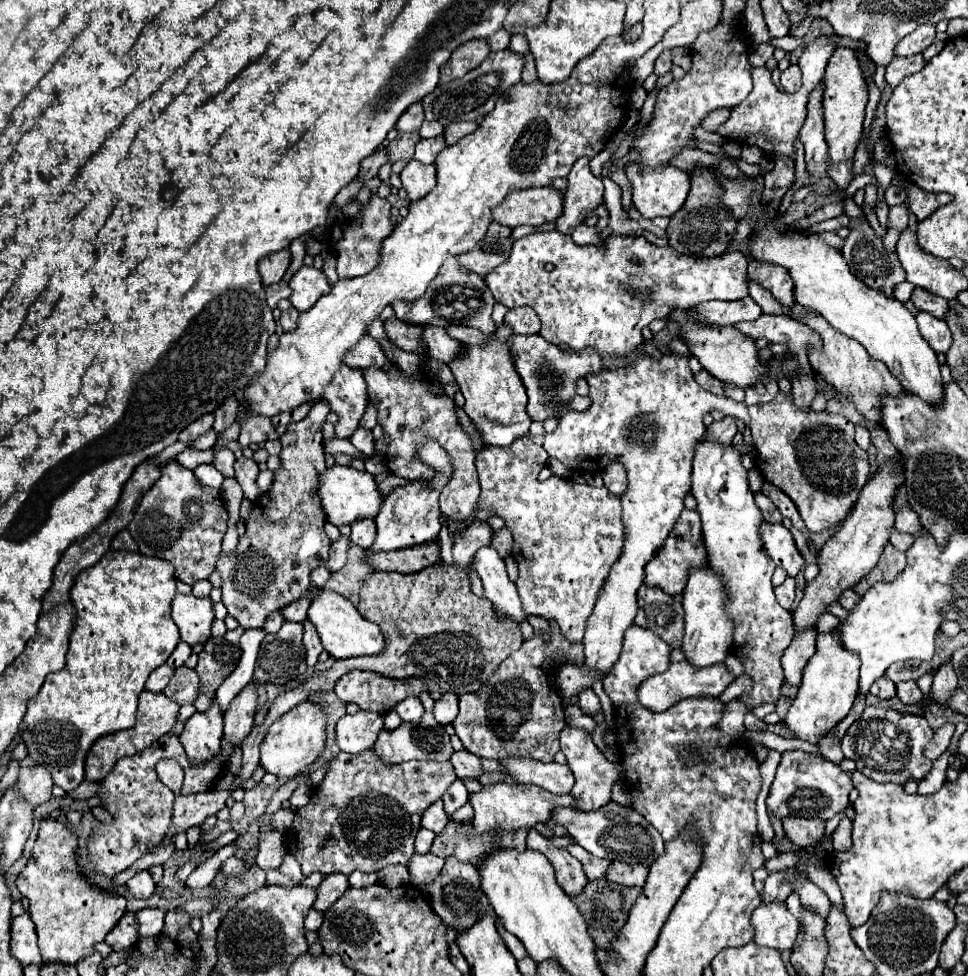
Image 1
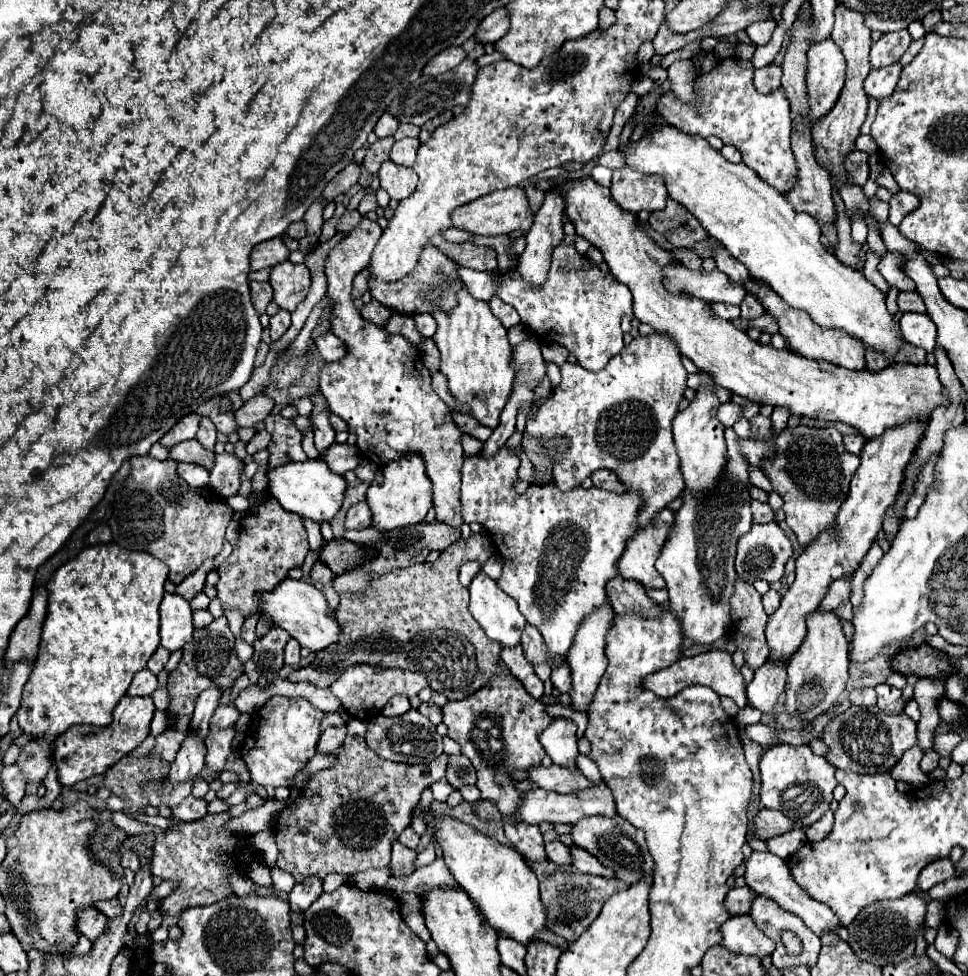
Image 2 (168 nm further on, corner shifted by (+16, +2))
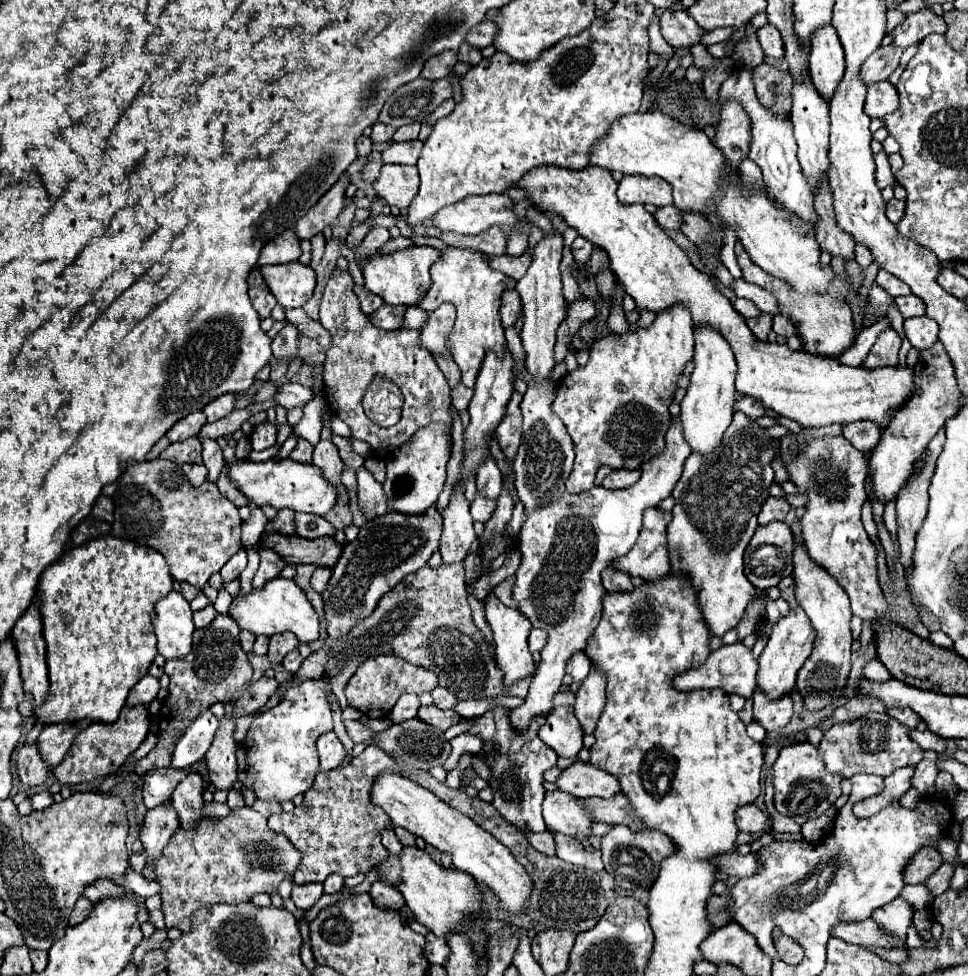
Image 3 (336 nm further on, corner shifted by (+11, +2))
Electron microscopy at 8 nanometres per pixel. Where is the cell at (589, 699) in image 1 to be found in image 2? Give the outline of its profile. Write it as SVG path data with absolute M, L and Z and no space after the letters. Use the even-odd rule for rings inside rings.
M562 666L562 668L556 668L552 670L552 684L554 688L558 688L560 692L568 694L572 690L572 684L570 684L570 670L568 666Z

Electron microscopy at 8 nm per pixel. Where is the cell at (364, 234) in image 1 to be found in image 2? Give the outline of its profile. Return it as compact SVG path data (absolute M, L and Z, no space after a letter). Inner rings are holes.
M362 216L360 224L348 232L326 258L328 296L336 300L330 312L332 332L344 340L348 352L342 360L324 364L320 370L320 390L334 414L348 422L348 432L358 436L362 456L378 468L396 462L406 454L418 454L426 464L426 474L432 480L432 506L436 520L460 528L460 466L462 466L462 432L450 416L450 408L434 394L430 372L422 364L420 352L400 334L390 334L384 328L364 320L356 312L350 298L354 276L370 262L372 250L382 236L378 222Z

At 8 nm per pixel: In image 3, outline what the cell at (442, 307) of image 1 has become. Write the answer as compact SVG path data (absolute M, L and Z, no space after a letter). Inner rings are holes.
M409 246L391 254L381 254L381 250L369 254L363 262L359 262L359 268L363 272L365 288L385 300L385 304L393 306L413 306L417 304L429 290L431 278L429 278L429 266L439 258L439 250L431 246Z

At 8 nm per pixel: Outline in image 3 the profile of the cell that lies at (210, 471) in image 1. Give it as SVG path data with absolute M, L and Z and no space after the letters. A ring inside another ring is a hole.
M183 464L183 472L189 478L191 486L201 486L207 478L207 470L203 464Z

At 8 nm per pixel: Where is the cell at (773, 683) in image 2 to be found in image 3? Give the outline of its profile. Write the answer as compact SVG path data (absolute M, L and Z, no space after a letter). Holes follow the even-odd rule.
M761 690L753 694L753 716L767 732L781 730L783 726L787 726L791 714L793 714L793 702L789 696L769 700Z

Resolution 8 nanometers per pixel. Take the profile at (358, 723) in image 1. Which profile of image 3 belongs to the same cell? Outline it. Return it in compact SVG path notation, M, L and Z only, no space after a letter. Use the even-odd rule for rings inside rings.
M327 732L327 734L319 736L317 752L319 752L321 770L325 770L325 772L337 768L345 760L345 756L347 756L347 752L345 752L345 748L343 748L343 744L337 738L335 732Z

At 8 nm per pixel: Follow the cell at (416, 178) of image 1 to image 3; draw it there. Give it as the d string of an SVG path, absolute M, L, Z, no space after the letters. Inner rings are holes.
M385 164L377 180L373 182L373 190L379 198L387 200L391 206L405 210L419 190L417 166Z

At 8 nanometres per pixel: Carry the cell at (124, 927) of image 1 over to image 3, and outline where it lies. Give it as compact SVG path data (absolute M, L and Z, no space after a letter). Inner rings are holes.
M81 896L73 908L73 914L69 916L69 924L81 924L89 916L91 908L93 908L93 904L85 896Z

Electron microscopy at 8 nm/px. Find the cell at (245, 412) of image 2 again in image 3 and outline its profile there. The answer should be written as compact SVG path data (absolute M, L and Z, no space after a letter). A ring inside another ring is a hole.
M233 410L231 414L227 414L225 418L217 420L215 424L205 424L205 426L201 428L201 434L197 434L197 438L199 438L199 440L205 440L205 438L229 436L229 434L233 434L235 430L239 430L245 420L249 420L249 412L247 412L247 410Z

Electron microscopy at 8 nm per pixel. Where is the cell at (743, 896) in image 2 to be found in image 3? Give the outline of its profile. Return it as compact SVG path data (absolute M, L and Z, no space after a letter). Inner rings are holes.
M711 896L707 902L707 918L711 920L711 928L717 930L725 926L731 916L729 916L729 898L727 896Z

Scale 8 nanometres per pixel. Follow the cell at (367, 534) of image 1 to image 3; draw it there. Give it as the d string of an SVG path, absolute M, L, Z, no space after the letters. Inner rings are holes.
M363 466L357 470L357 482L359 482L359 508L367 516L367 520L377 518L387 512L387 502L385 502L385 492L383 486L373 478L373 474Z

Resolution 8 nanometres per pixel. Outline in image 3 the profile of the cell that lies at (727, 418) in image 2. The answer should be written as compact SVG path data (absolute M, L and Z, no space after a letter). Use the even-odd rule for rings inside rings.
M743 396L741 400L737 400L735 402L735 410L745 412L753 420L757 420L757 418L761 418L765 414L765 408L761 406L761 402L757 402L755 398L749 398L749 396Z

